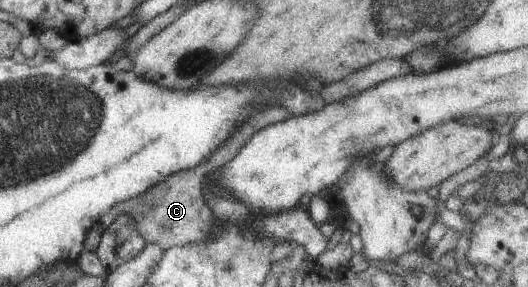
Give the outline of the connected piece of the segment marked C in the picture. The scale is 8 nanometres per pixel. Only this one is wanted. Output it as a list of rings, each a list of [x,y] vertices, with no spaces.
[[[266,108],[264,112],[252,116],[252,120],[245,120],[239,129],[235,130],[235,134],[223,143],[206,162],[199,163],[193,169],[168,175],[161,183],[151,186],[145,193],[122,203],[116,203],[99,218],[101,227],[106,228],[117,216],[127,214],[135,220],[137,231],[146,243],[158,243],[164,250],[174,245],[208,240],[215,225],[212,211],[207,207],[201,191],[206,174],[219,169],[226,161],[232,159],[258,129],[282,121],[282,118],[284,118],[284,108]]]

